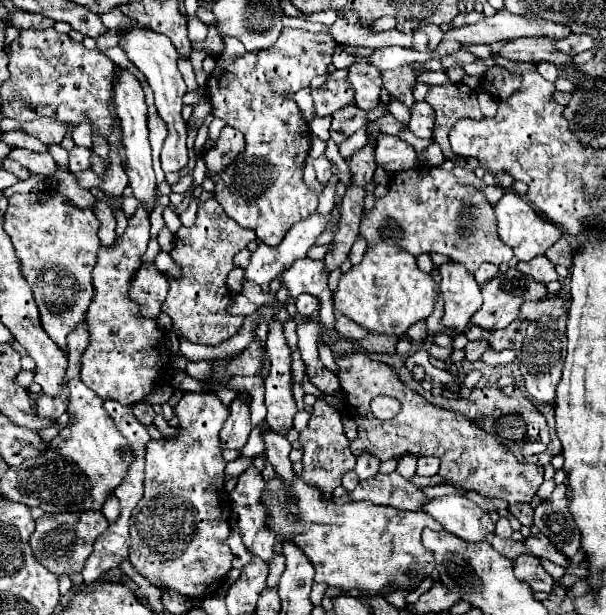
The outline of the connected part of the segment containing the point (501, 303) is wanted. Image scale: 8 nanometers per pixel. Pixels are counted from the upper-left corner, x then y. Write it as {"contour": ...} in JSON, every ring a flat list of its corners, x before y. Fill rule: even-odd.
{"contour":[[509,268,505,274,493,276,489,282,485,282,481,286,481,292,483,292,483,306,475,312,475,316,471,318,471,324,479,326,481,330,489,330,489,332,507,328,519,316,519,308,523,302,527,302,527,300,537,302,547,296,545,284,535,282,531,276,525,276,513,268]]}

